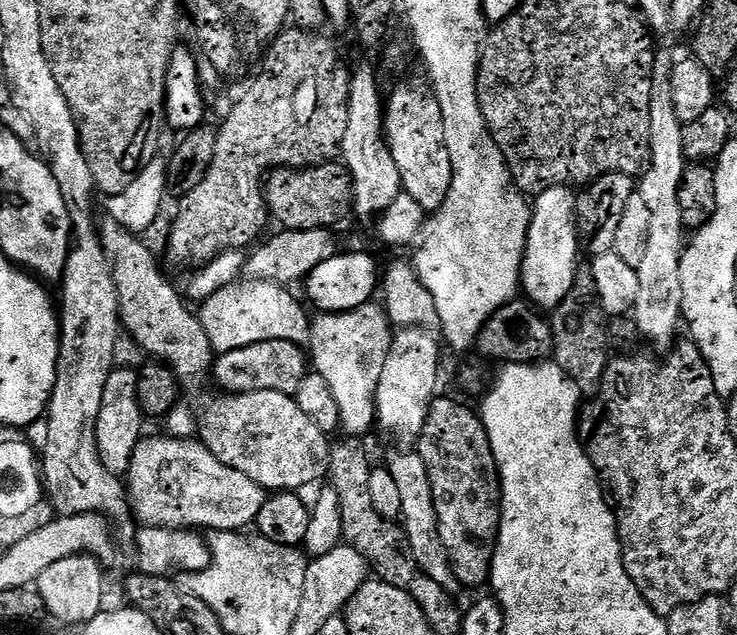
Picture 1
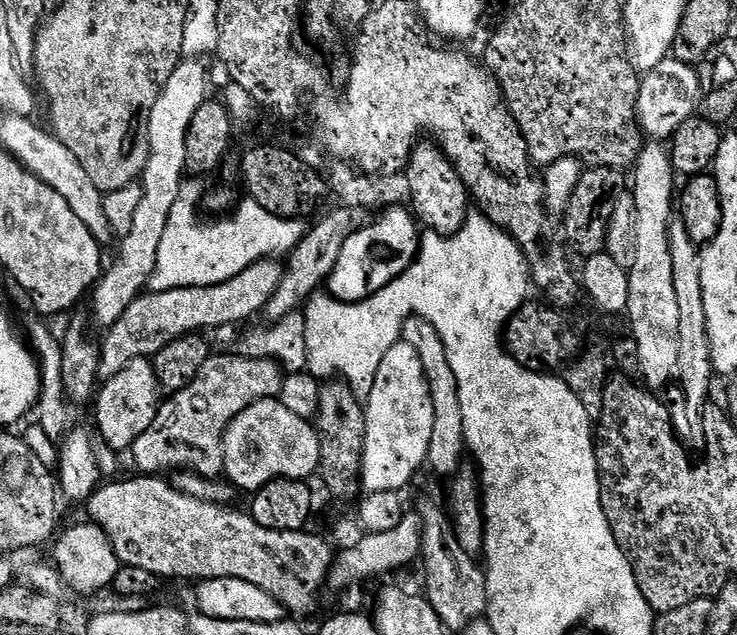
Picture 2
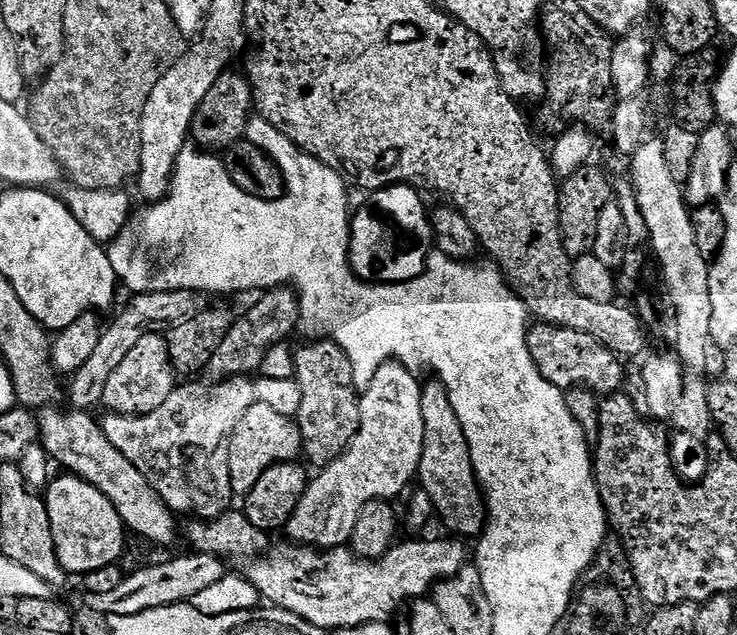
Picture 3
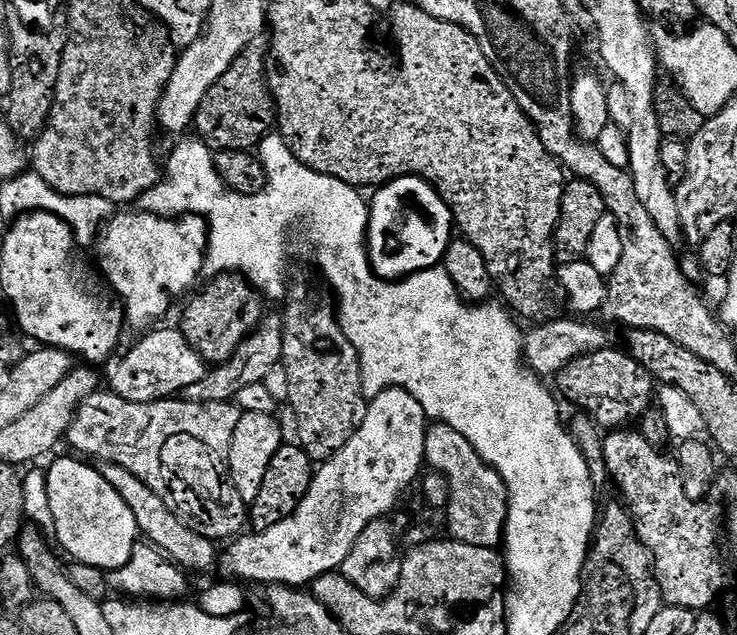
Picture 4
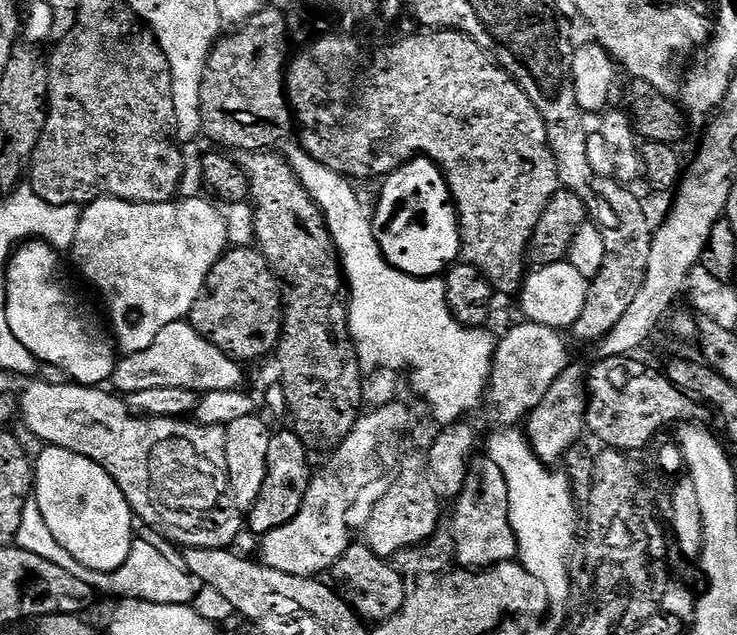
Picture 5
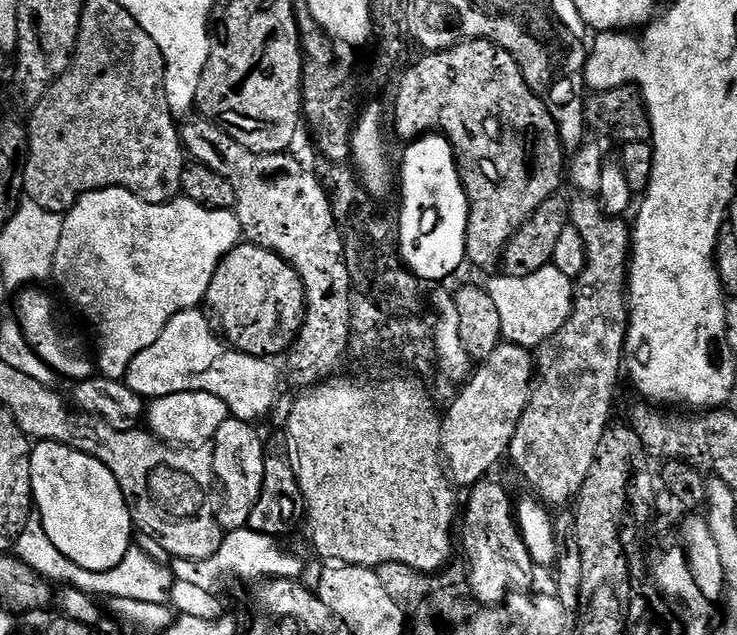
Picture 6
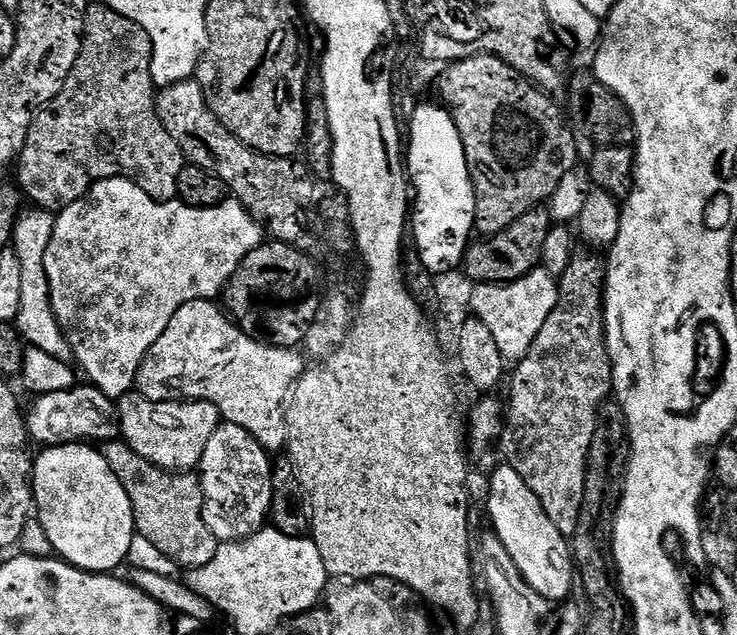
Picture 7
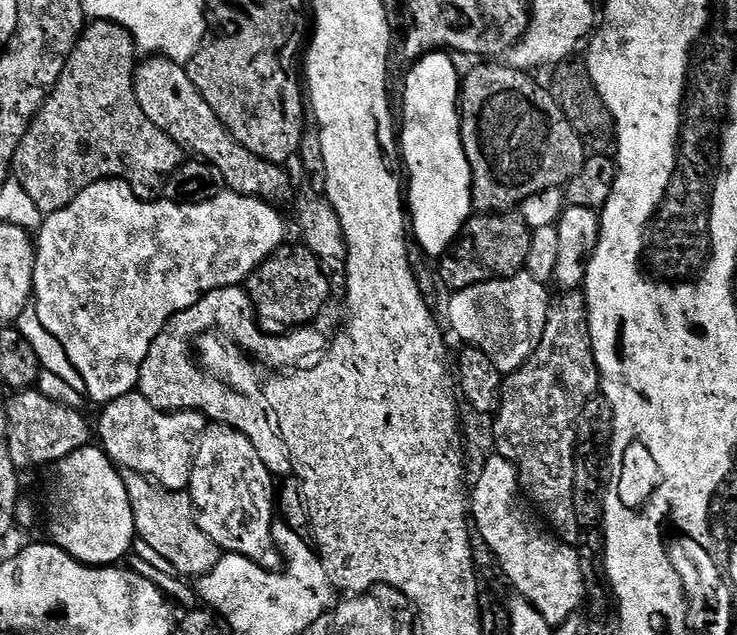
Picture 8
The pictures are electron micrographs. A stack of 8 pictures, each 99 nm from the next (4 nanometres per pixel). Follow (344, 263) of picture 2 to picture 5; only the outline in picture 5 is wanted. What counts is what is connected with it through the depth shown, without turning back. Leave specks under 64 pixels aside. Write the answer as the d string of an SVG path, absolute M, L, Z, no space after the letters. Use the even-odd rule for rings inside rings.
M413 158L407 164L401 166L396 172L390 173L383 181L384 189L380 192L380 201L376 204L376 212L372 216L372 228L376 231L376 241L382 250L382 254L388 259L388 264L394 266L399 272L405 272L408 276L418 276L421 278L436 278L445 270L451 268L457 263L458 257L461 255L460 246L460 222L456 215L456 205L452 202L452 195L448 192L448 181L445 180L443 172L440 171L438 165L427 158Z

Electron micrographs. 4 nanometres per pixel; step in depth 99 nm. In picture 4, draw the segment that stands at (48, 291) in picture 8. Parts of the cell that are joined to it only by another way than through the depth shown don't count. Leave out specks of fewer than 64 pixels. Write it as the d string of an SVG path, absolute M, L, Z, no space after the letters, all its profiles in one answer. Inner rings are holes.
M132 210L121 211L103 226L95 241L94 251L100 259L99 271L103 279L124 306L127 323L131 327L133 324L136 328L144 328L140 330L148 330L160 322L155 320L167 314L172 296L182 295L196 279L201 279L204 257L208 254L208 224L203 216L156 216L152 212L128 211Z

